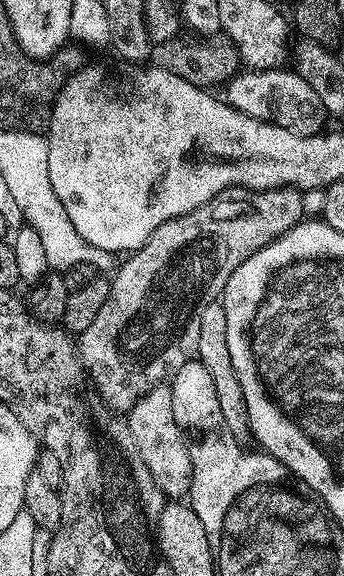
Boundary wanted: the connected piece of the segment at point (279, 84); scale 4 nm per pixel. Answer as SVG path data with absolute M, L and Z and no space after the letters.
M282 66L271 70L245 70L228 81L223 93L224 99L232 108L243 114L260 120L272 120L274 124L283 126L283 130L291 130L304 136L319 136L326 131L327 113L319 94L307 83L296 70Z

